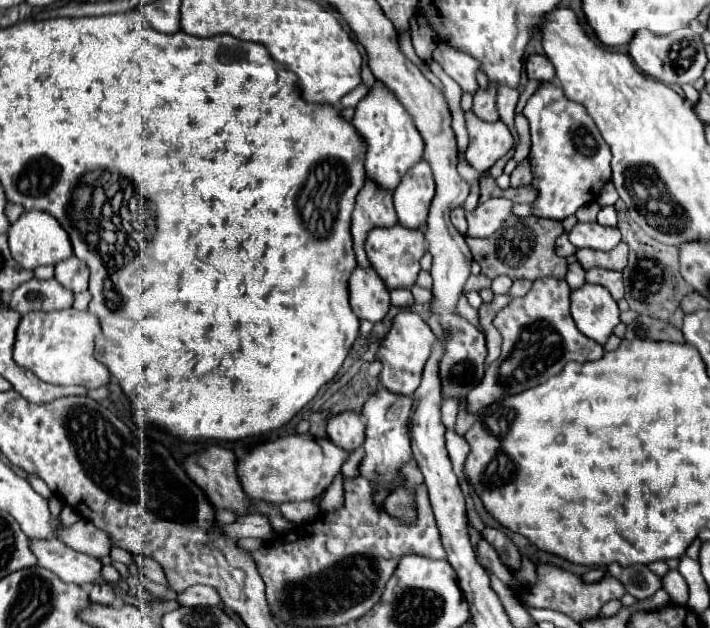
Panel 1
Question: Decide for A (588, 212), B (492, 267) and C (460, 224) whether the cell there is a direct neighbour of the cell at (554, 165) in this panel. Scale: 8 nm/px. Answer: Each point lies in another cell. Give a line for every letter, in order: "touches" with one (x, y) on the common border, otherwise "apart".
A: touches (584, 204)
B: touches (547, 217)
C: apart

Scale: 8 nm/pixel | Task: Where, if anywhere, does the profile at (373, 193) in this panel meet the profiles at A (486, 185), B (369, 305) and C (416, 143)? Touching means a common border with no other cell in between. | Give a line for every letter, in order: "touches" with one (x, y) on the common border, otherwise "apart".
A: apart
B: touches (363, 266)
C: touches (378, 185)

